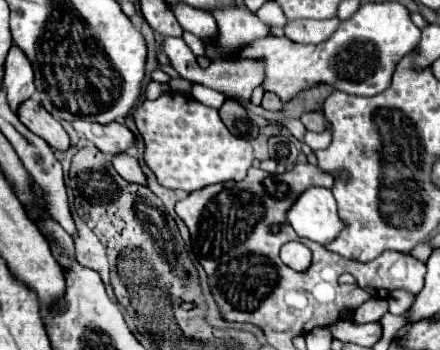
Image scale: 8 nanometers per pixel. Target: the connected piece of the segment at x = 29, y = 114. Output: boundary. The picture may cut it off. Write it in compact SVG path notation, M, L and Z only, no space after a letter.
M26 100L20 106L18 118L22 124L28 126L28 130L32 130L36 136L44 138L50 144L50 148L68 150L70 138L68 138L66 130L36 100Z

